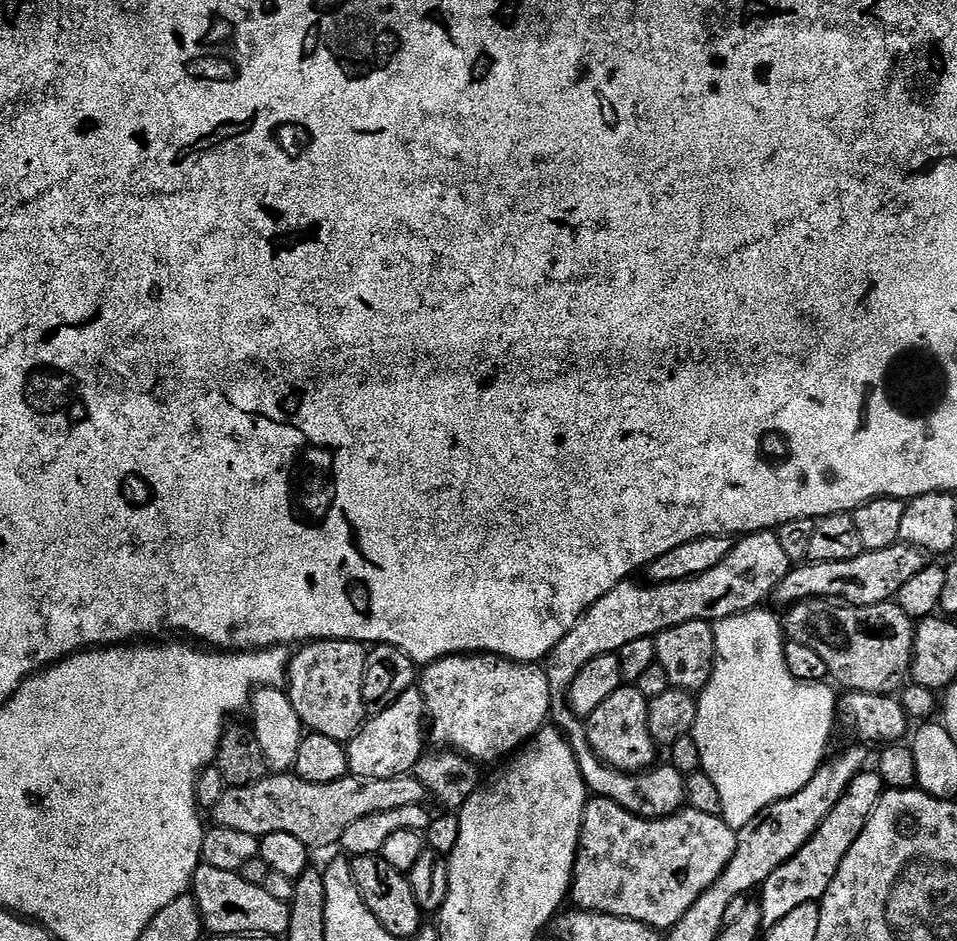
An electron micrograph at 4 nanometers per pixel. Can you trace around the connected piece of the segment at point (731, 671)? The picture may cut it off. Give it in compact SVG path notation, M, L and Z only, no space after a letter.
M761 606L752 609L751 612L744 612L741 616L731 616L725 620L717 620L712 624L712 629L716 637L714 646L716 647L716 661L710 682L699 693L696 706L696 721L692 727L690 735L694 742L698 742L698 754L702 754L702 770L714 781L714 786L722 798L722 816L730 827L743 830L748 824L753 823L757 818L764 815L771 804L776 804L780 800L790 798L814 778L814 774L825 763L826 755L824 751L828 748L828 739L832 736L832 727L835 729L838 724L838 696L832 693L833 685L828 682L819 684L804 684L801 680L796 680L794 674L786 666L784 657L784 645L786 643L786 633L782 627L781 617L775 616L772 612L767 612L767 607Z

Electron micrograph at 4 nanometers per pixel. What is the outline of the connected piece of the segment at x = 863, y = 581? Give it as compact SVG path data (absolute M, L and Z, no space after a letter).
M903 542L886 550L865 550L858 558L846 562L804 562L793 567L782 578L774 593L774 600L783 606L800 604L804 600L831 598L836 602L858 606L874 606L889 603L899 597L902 586L926 567L925 553Z

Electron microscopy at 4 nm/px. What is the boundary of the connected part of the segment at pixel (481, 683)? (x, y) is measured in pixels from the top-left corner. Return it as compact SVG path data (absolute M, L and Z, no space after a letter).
M461 654L434 660L423 669L418 687L424 696L431 739L433 736L440 743L437 745L441 749L460 752L481 765L511 757L533 736L539 734L540 729L549 723L554 712L554 693L548 681L547 671L539 663L522 664L518 660L508 660L505 656Z

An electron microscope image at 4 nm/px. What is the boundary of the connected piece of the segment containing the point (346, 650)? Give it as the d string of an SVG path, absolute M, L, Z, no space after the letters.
M318 640L301 648L304 649L297 656L295 653L291 657L286 681L286 691L290 702L294 702L294 710L298 710L298 718L309 733L326 734L326 738L341 742L354 739L366 719L362 698L364 671L368 669L368 652L365 645L353 640Z

